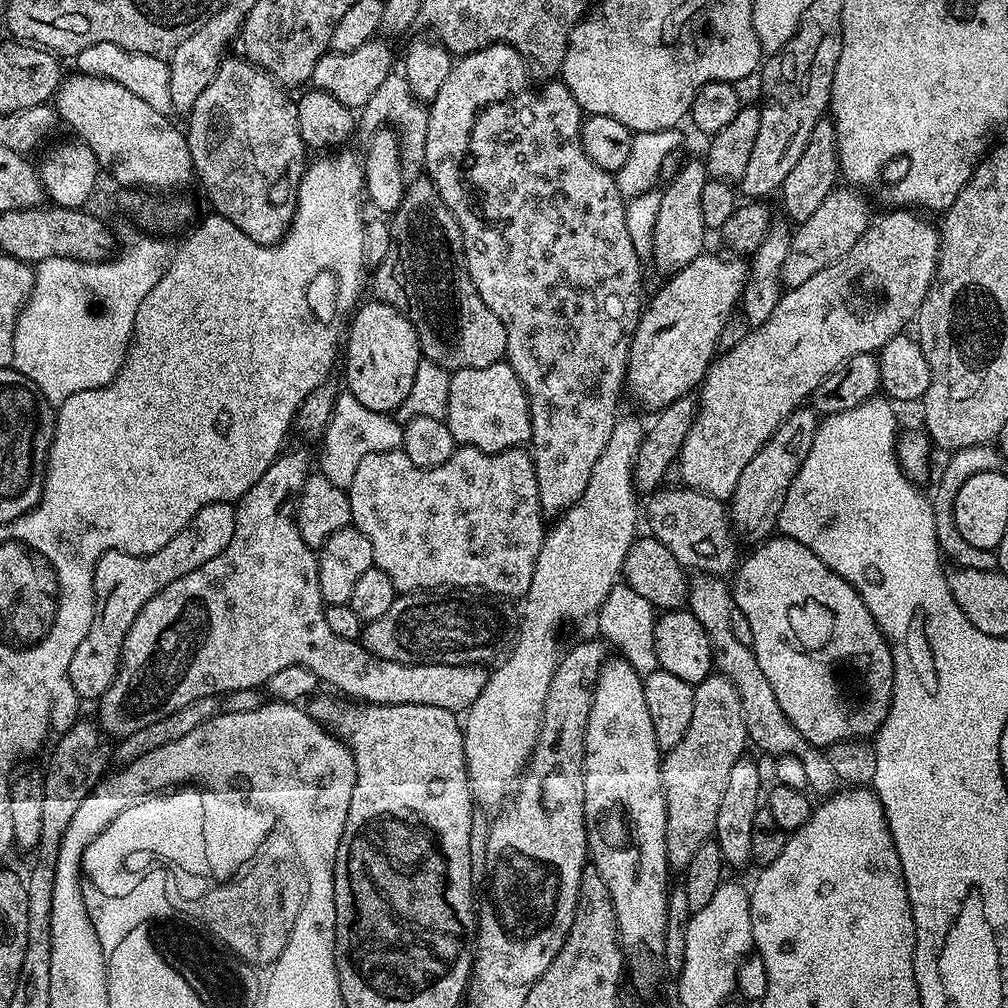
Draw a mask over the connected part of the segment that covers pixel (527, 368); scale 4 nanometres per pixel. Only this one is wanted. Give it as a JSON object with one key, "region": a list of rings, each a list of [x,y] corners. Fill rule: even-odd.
{"region":[[[492,44],[488,48],[471,52],[468,56],[459,57],[453,63],[450,78],[442,82],[442,90],[438,90],[438,94],[430,101],[424,167],[442,202],[458,222],[464,243],[464,264],[482,302],[486,302],[486,306],[494,310],[494,314],[498,314],[498,318],[504,323],[508,347],[506,363],[512,367],[514,374],[518,374],[524,393],[528,396],[528,409],[532,419],[530,455],[536,471],[540,506],[545,513],[559,514],[578,502],[582,490],[586,490],[586,482],[590,482],[590,470],[594,470],[594,462],[598,462],[602,450],[606,450],[606,442],[610,442],[610,434],[614,434],[618,419],[616,407],[620,404],[620,391],[625,391],[626,388],[630,346],[646,304],[646,292],[644,296],[644,272],[640,269],[642,257],[634,250],[634,242],[630,242],[630,233],[626,230],[626,197],[616,185],[613,173],[590,162],[580,141],[582,109],[574,94],[570,94],[570,90],[562,82],[545,83],[548,85],[541,92],[535,92],[531,82],[533,83],[523,58],[509,44]]]}

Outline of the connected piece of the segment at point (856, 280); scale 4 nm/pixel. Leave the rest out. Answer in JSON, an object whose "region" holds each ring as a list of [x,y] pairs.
{"region":[[[900,210],[904,212],[888,212],[885,216],[880,216],[869,223],[868,228],[862,234],[862,238],[858,238],[858,242],[854,242],[854,246],[846,255],[838,262],[834,262],[830,267],[818,270],[818,274],[814,274],[814,278],[806,278],[806,282],[802,282],[802,286],[797,288],[788,288],[783,293],[778,302],[778,306],[774,306],[774,314],[770,314],[770,318],[766,318],[766,322],[762,326],[751,329],[746,334],[746,338],[742,338],[742,342],[738,342],[738,346],[734,346],[729,352],[719,355],[713,359],[712,364],[708,368],[708,373],[704,376],[702,383],[698,388],[698,411],[696,421],[692,423],[690,434],[686,434],[686,442],[680,451],[680,459],[678,461],[682,470],[682,478],[687,487],[693,488],[696,492],[701,492],[707,496],[712,496],[715,500],[727,501],[731,497],[734,486],[738,486],[738,478],[742,474],[742,470],[746,470],[746,462],[750,462],[750,458],[754,458],[754,454],[758,454],[758,450],[766,443],[774,434],[774,430],[778,430],[780,423],[785,420],[793,412],[795,408],[801,407],[805,403],[804,400],[811,397],[818,390],[818,386],[826,377],[834,370],[838,370],[838,366],[842,366],[850,358],[854,358],[854,354],[862,354],[870,352],[879,353],[886,342],[890,342],[890,338],[901,335],[905,331],[904,328],[913,323],[916,313],[920,311],[922,302],[928,293],[928,287],[932,285],[932,279],[936,277],[936,264],[940,260],[940,243],[942,241],[941,233],[928,220],[919,220],[915,216],[915,211]]]}

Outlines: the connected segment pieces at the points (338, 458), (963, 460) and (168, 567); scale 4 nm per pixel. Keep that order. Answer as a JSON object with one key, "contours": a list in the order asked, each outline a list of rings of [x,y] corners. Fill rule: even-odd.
{"contours":[[[[347,390],[337,391],[334,410],[323,432],[320,464],[318,460],[319,475],[330,478],[334,486],[345,490],[350,482],[354,482],[354,470],[358,470],[358,462],[362,462],[366,454],[395,452],[404,443],[404,429],[396,421],[395,415],[366,410],[366,406],[362,406],[362,402],[358,402],[358,398],[354,398],[354,394]]],[[[986,443],[969,448],[959,448],[957,452],[951,453],[947,459],[944,469],[940,472],[940,481],[937,482],[936,489],[930,492],[938,546],[947,559],[949,556],[953,560],[953,565],[956,568],[969,568],[983,572],[993,571],[997,567],[995,551],[990,548],[975,548],[970,546],[970,542],[966,542],[966,538],[962,538],[962,534],[954,522],[954,502],[958,498],[958,490],[962,490],[962,482],[966,482],[966,478],[974,478],[974,474],[997,471],[1001,467],[1002,457],[991,443]]],[[[214,502],[202,506],[194,518],[162,550],[149,556],[131,556],[125,552],[107,552],[96,564],[92,589],[96,595],[96,613],[94,622],[90,622],[90,630],[86,630],[86,638],[74,650],[74,658],[70,658],[68,679],[78,690],[81,701],[99,701],[100,697],[114,682],[120,670],[120,655],[126,642],[126,634],[138,618],[142,606],[150,602],[170,582],[190,574],[190,570],[198,570],[210,558],[218,558],[226,546],[230,546],[230,538],[234,535],[236,509],[231,503]]]]}

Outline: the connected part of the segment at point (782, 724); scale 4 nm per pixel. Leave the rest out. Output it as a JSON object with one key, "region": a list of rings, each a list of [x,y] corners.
{"region":[[[701,575],[691,581],[688,589],[687,611],[702,622],[706,634],[712,643],[712,658],[714,668],[719,675],[727,676],[728,680],[734,682],[738,690],[738,698],[742,702],[742,714],[746,722],[746,730],[751,747],[758,749],[761,753],[768,753],[771,756],[793,756],[802,762],[806,769],[806,782],[808,788],[820,795],[820,798],[827,798],[837,791],[840,779],[834,774],[834,766],[830,766],[827,755],[817,745],[811,744],[798,729],[790,718],[778,706],[778,698],[774,698],[774,689],[766,674],[762,674],[762,666],[758,666],[758,658],[752,652],[749,645],[738,642],[734,633],[730,631],[730,614],[734,610],[732,593],[723,579]]]}

